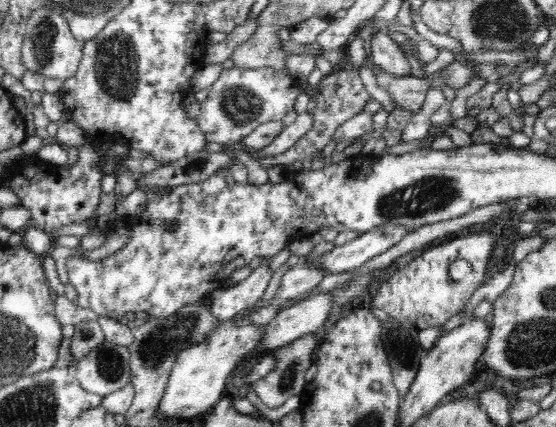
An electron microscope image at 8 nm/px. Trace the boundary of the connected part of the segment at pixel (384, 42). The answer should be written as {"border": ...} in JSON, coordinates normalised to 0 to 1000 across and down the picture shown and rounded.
{"border":[[[680,70],[669,84],[667,98],[669,138],[673,150],[683,155],[694,171],[727,180],[739,176],[739,152],[723,124],[714,98],[707,96],[691,70]]]}

